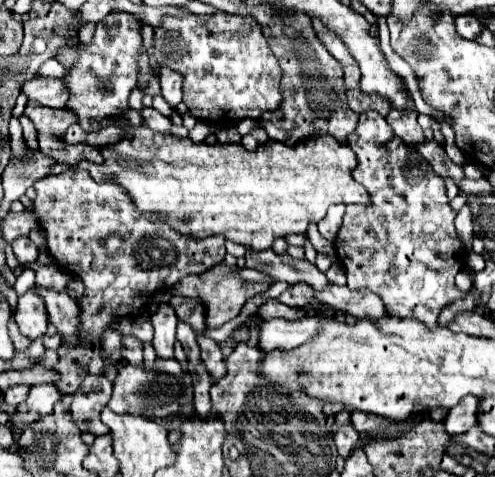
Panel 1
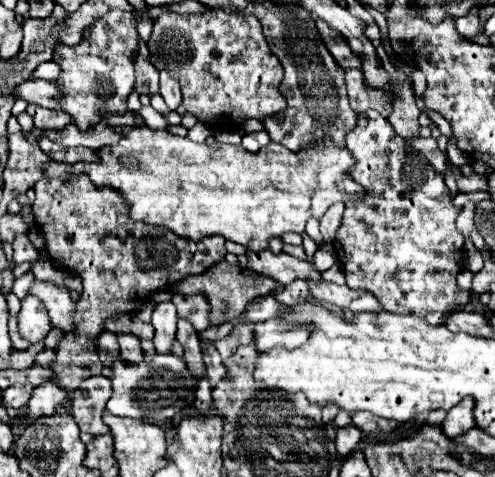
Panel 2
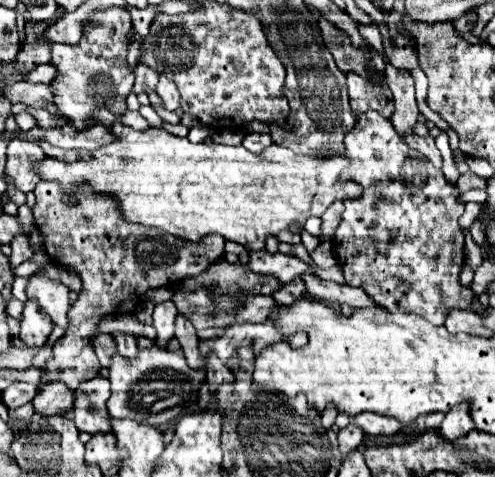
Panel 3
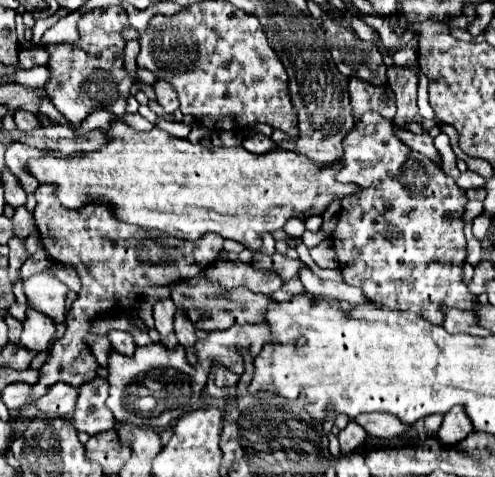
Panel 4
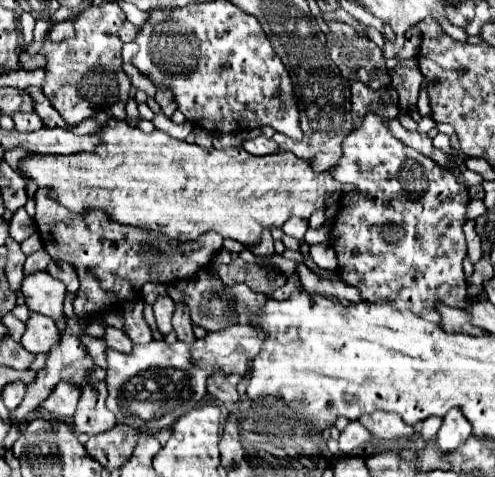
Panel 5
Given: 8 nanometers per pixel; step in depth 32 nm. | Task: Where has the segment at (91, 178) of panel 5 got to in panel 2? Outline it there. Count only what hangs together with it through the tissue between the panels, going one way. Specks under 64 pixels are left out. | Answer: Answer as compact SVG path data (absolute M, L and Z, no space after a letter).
M116 126L116 130L122 134L122 138L118 144L104 146L98 150L102 158L100 164L50 162L46 166L46 176L66 178L70 172L86 172L94 184L102 182L102 186L114 186L124 194L124 198L132 206L132 220L144 220L148 224L164 226L176 232L178 236L190 240L200 240L208 234L220 234L226 240L232 240L236 244L246 246L248 250L258 252L268 248L270 238L282 236L284 232L302 234L306 222L310 218L320 220L334 202L362 202L366 198L364 188L348 174L348 170L354 166L352 154L348 152L348 148L340 148L332 140L318 142L298 152L292 152L282 144L270 142L268 146L260 148L260 152L252 154L242 146L220 142L196 144L190 138L180 138L166 130L150 130L148 126Z

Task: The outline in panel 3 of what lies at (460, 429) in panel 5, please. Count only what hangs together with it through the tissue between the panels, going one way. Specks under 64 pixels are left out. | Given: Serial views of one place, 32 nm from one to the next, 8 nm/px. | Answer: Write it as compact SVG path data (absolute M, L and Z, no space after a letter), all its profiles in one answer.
M460 402L458 406L454 406L442 426L440 426L440 434L446 438L446 440L456 440L460 436L466 436L470 430L474 430L474 424L472 424L472 416L470 416L470 402Z

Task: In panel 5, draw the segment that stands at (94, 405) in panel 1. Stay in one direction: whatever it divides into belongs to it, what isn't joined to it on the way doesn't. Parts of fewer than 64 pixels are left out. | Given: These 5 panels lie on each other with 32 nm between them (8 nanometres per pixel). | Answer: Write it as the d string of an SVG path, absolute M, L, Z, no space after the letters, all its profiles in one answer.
M104 380L96 382L96 384L86 384L82 388L78 408L74 412L76 432L94 436L94 434L106 432L108 428L116 426L116 418L104 404L106 396L108 396L108 388L106 388Z

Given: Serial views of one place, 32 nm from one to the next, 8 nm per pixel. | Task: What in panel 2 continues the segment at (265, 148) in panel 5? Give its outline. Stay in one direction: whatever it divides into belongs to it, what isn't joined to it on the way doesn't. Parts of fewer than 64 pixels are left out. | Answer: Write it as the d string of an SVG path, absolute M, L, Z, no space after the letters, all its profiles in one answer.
M262 130L262 132L252 132L252 134L246 134L244 138L242 138L242 146L246 148L246 150L250 150L250 152L258 152L258 148L262 148L262 146L266 146L270 142L270 136Z

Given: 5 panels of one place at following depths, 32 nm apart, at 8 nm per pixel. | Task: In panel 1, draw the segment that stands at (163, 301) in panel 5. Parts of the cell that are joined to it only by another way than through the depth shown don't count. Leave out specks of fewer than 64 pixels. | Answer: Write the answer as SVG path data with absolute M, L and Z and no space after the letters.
M160 304L158 312L152 314L152 326L154 326L154 350L160 358L174 358L174 342L176 342L176 314L168 304Z

